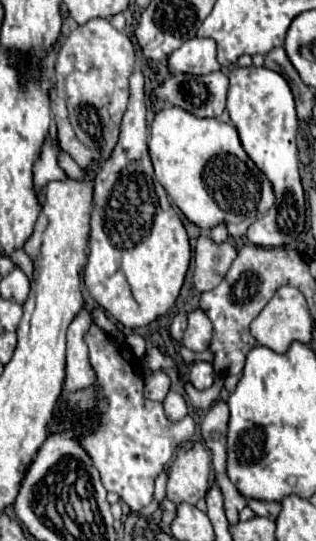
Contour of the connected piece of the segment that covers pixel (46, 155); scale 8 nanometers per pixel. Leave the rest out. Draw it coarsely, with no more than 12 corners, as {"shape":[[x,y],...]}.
{"shape":[[48,136],[34,162],[34,190],[40,200],[48,182],[66,180],[60,146]]}

